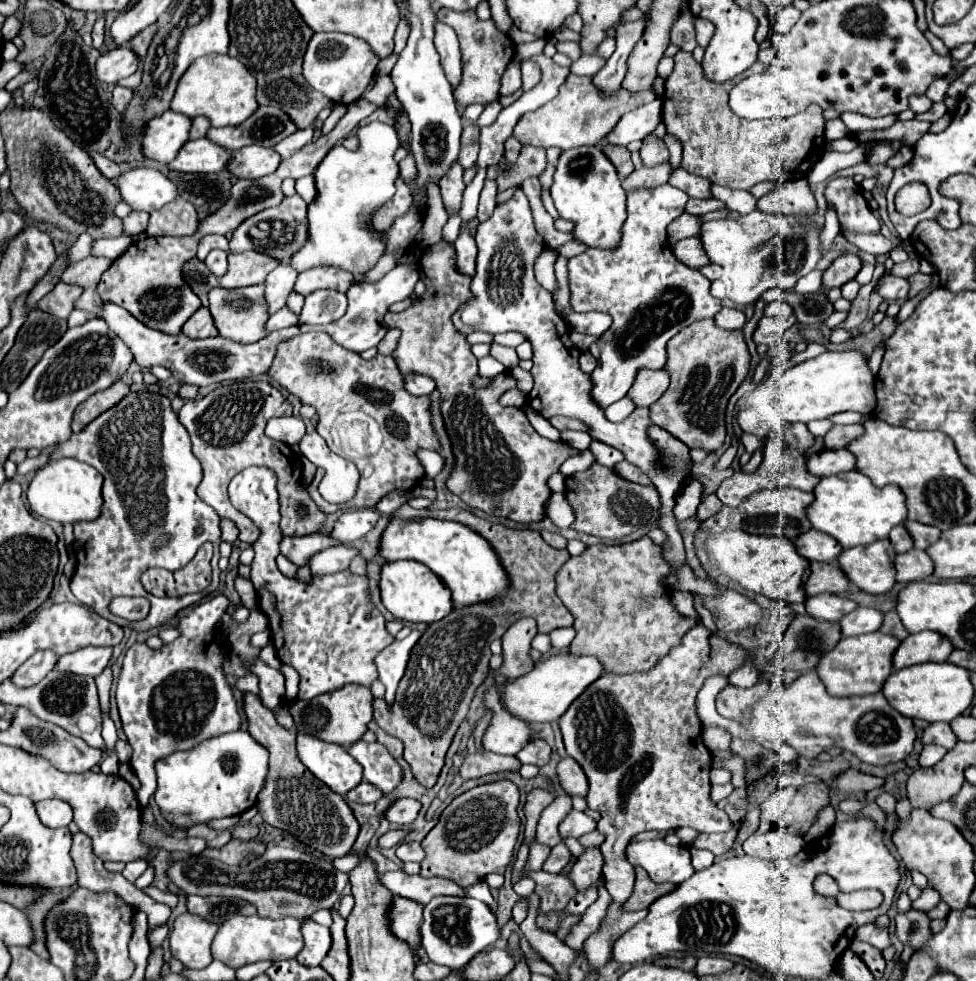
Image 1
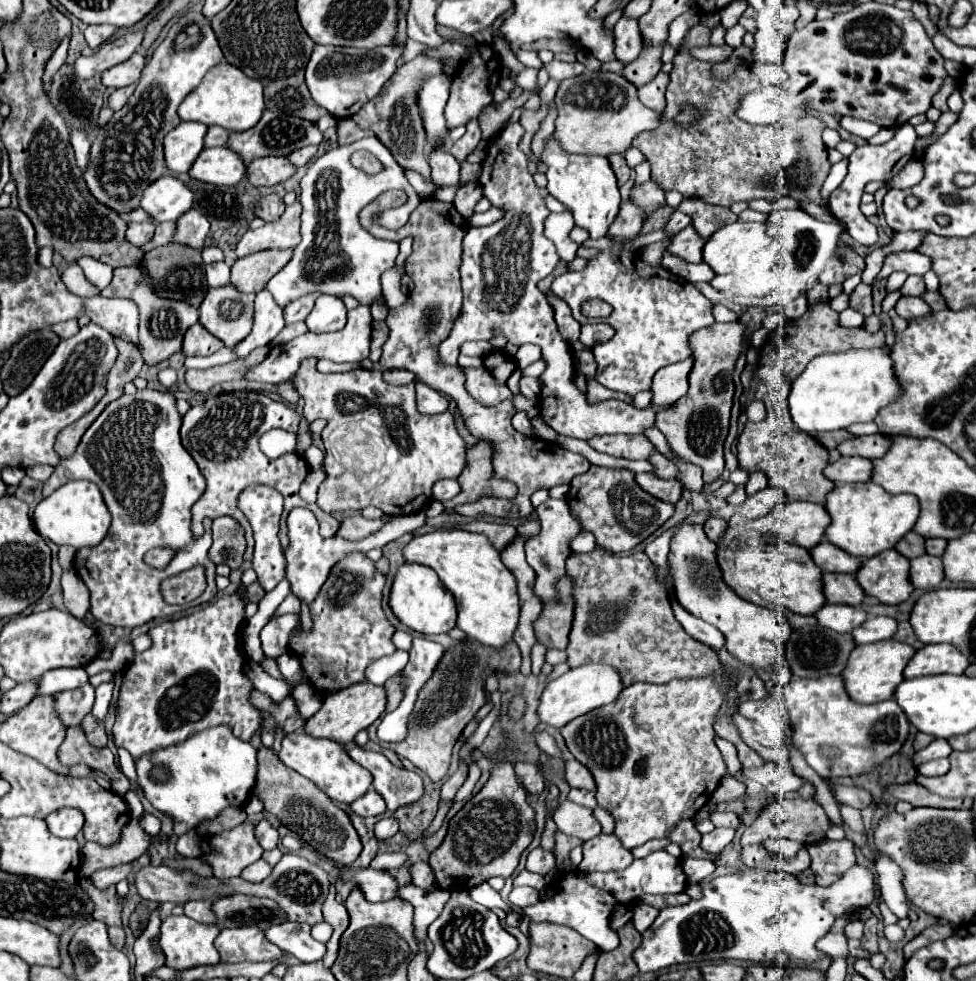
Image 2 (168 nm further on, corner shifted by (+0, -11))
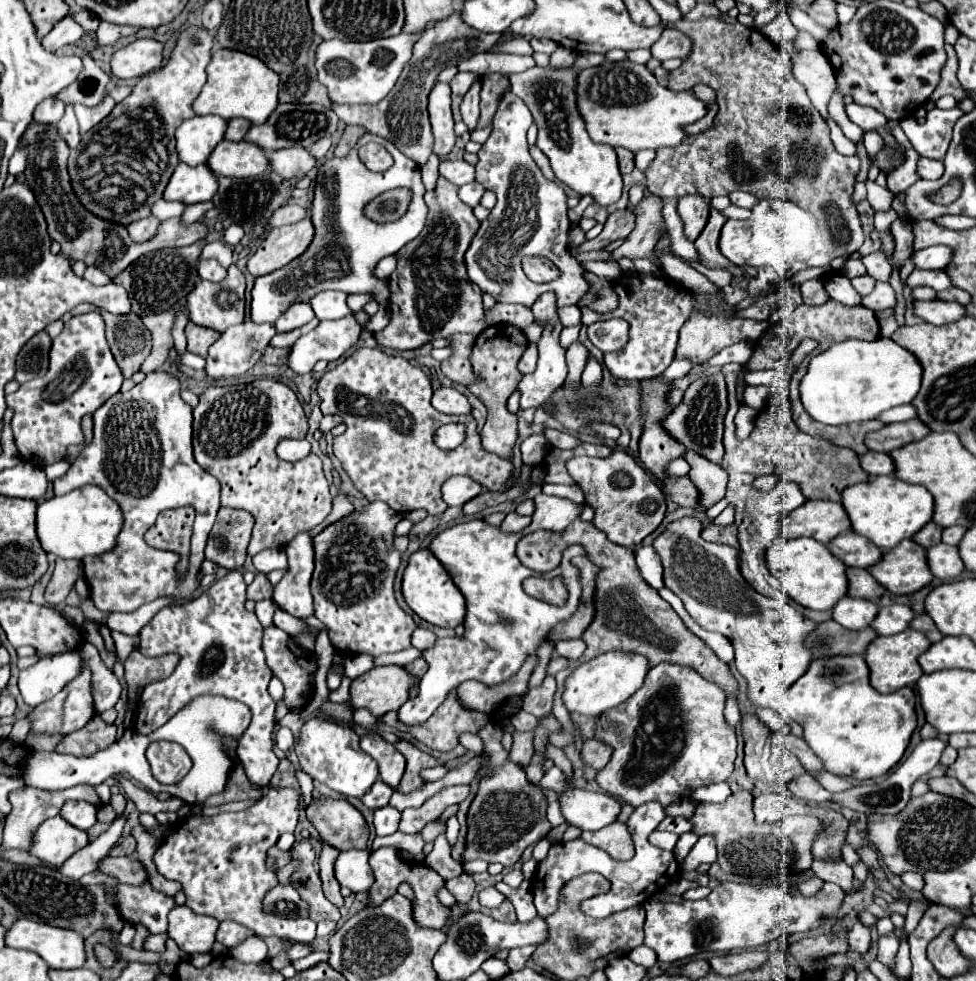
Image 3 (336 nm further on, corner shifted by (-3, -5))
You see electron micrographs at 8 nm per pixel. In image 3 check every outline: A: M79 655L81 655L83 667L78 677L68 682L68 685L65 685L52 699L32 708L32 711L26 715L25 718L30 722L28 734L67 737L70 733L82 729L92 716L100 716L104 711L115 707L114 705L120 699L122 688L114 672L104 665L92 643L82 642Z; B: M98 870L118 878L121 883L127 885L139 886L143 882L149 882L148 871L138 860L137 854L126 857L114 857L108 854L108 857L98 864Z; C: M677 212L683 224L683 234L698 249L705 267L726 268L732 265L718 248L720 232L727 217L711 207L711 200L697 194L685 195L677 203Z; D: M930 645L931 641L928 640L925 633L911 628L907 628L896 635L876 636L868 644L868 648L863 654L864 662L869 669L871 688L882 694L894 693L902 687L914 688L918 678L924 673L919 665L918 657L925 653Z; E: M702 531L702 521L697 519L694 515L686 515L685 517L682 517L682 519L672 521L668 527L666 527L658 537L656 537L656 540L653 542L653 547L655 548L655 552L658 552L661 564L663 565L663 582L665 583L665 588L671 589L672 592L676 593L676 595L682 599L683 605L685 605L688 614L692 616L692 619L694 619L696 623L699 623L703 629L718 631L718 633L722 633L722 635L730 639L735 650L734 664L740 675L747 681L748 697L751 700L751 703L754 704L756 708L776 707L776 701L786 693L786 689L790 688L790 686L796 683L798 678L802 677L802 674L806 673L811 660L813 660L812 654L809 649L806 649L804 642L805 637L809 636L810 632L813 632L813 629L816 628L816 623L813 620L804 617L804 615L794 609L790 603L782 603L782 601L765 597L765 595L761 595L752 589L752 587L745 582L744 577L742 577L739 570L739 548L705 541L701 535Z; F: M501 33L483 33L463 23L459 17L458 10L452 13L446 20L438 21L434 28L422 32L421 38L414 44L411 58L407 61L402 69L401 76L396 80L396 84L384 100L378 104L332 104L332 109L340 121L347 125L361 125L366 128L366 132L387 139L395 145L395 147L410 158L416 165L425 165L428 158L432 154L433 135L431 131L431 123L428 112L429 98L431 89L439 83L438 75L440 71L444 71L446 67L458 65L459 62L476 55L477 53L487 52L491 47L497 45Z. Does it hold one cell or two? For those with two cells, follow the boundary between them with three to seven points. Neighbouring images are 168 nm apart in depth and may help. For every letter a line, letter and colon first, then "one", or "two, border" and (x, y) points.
A: two, border (83, 666), (90, 672), (92, 709), (95, 714)
B: one
C: two, border (710, 206), (707, 220), (693, 242)
D: one
E: one
F: one

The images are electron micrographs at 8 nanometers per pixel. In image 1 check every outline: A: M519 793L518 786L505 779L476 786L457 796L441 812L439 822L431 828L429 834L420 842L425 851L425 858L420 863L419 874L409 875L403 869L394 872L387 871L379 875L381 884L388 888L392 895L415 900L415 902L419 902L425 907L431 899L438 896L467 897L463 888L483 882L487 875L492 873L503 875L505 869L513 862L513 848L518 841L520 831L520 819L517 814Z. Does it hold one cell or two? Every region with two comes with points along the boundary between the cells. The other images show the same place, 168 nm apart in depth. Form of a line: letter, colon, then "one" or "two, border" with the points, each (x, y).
A: two, border (418, 875), (423, 877), (430, 877), (432, 875), (449, 877), (464, 887)

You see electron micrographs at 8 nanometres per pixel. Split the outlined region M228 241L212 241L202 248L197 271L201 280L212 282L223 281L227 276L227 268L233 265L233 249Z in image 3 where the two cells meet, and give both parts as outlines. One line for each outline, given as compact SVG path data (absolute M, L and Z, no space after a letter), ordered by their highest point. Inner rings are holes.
M217 240L212 241L202 248L199 260L208 260L210 258L217 259L220 264L225 268L229 268L233 265L233 249L230 243L226 245L228 241Z
M217 259L199 260L197 271L201 280L212 282L223 281L228 270Z

